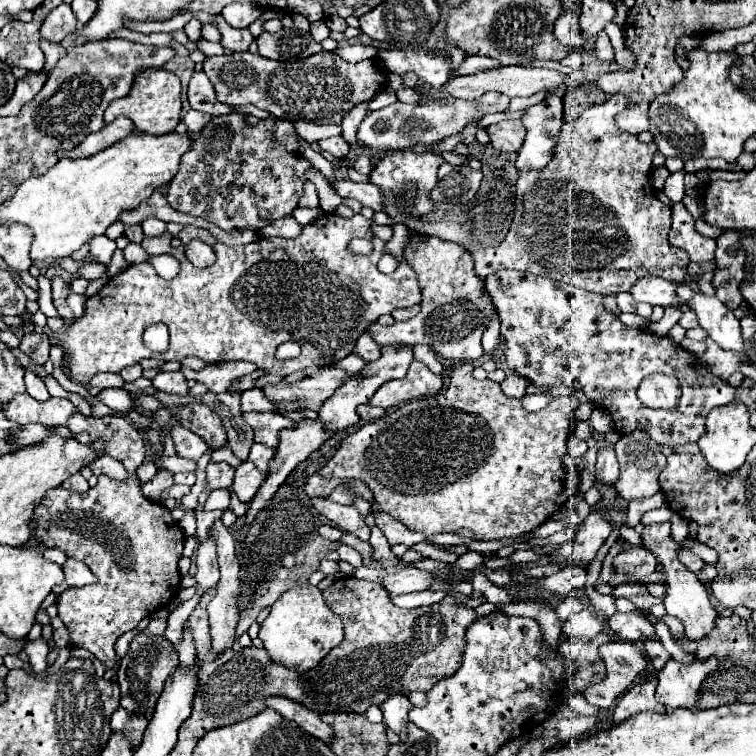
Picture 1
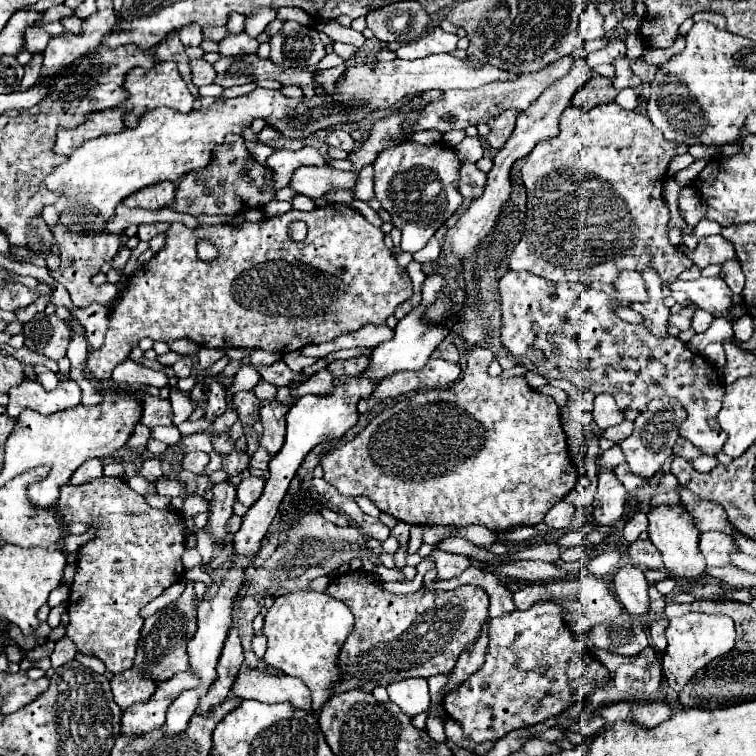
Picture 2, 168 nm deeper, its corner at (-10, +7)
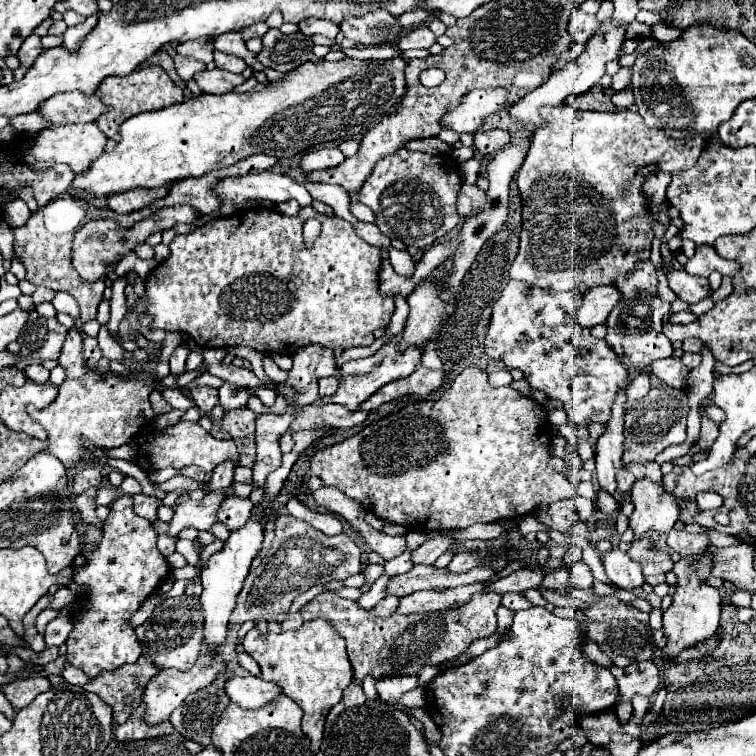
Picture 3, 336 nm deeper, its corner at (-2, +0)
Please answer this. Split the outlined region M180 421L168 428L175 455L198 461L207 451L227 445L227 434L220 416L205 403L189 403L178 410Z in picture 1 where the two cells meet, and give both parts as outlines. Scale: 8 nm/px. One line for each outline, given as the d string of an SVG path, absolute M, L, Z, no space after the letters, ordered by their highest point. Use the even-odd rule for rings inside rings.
M189 403L178 410L181 425L202 438L210 451L227 445L227 434L220 416L205 403Z
M177 422L168 428L175 447L175 455L184 459L198 461L202 455L209 451L208 445L192 431Z

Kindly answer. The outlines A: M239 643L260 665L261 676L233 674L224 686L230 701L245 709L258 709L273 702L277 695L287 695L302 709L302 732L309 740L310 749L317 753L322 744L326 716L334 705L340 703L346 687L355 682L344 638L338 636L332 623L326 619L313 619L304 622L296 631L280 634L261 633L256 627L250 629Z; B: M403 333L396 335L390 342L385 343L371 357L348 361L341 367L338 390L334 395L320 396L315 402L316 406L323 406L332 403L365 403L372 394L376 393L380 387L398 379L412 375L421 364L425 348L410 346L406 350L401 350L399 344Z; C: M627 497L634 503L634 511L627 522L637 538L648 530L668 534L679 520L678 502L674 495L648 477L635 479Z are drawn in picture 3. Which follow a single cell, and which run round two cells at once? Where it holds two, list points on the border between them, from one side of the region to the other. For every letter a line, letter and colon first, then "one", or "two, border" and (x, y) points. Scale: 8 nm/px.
A: two, border (260, 678), (274, 682), (282, 693)
B: one
C: one

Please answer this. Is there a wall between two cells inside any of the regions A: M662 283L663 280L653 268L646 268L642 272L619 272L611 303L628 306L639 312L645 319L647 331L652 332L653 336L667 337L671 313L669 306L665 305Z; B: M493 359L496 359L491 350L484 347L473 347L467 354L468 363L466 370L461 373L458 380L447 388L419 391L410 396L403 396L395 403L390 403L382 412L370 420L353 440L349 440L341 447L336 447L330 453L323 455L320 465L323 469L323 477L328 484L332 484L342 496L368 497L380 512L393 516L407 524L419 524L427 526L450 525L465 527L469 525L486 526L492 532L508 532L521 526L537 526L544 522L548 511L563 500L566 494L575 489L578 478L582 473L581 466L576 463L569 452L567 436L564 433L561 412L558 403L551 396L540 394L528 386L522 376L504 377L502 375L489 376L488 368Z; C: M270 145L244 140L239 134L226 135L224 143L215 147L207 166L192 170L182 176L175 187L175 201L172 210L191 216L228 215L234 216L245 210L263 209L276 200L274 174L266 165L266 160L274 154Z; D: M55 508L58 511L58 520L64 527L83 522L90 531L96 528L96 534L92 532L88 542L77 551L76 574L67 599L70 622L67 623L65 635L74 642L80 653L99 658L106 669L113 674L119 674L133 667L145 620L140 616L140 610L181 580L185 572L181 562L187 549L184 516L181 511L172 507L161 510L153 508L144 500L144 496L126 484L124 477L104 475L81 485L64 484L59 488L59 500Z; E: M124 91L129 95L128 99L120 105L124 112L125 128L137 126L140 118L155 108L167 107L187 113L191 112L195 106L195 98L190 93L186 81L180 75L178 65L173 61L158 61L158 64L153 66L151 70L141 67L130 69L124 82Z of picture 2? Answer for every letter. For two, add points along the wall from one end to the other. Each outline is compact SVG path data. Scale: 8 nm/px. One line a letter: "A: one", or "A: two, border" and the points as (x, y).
A: two, border (641, 272), (647, 286), (647, 298), (640, 302), (632, 302), (628, 306)
B: one
C: two, border (244, 140), (243, 143), (248, 153), (265, 165)
D: one
E: one

